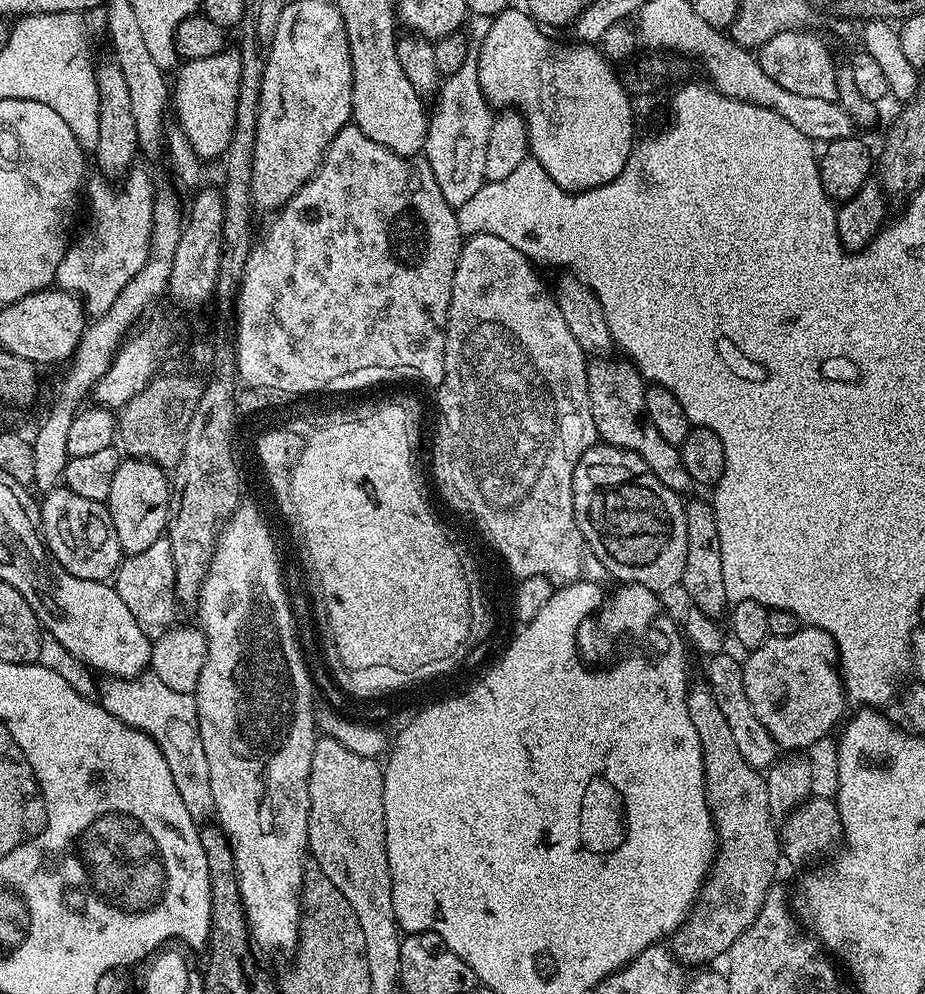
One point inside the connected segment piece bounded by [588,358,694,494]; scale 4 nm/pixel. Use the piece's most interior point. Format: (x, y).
(617, 400)

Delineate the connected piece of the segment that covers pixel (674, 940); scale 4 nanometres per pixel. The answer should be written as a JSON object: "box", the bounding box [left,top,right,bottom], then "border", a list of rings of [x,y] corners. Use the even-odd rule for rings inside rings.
{"box":[670,685,781,968],"border":[[[693,685],[687,696],[687,714],[698,732],[699,744],[702,746],[704,784],[707,790],[709,812],[713,816],[713,825],[718,839],[718,849],[714,863],[701,888],[700,895],[688,913],[683,925],[670,938],[670,951],[677,961],[693,968],[706,966],[708,962],[727,955],[734,942],[749,928],[759,910],[765,904],[766,894],[774,886],[774,876],[781,863],[779,829],[768,804],[768,788],[765,775],[750,766],[735,745],[734,734],[727,725],[726,718],[719,709],[717,700],[710,688],[705,685]]]}

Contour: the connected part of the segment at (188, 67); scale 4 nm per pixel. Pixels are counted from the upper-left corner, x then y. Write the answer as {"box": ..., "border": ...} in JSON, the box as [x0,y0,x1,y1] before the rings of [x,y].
{"box":[170,50,242,162],"border":[[[225,50],[214,54],[210,58],[198,58],[197,60],[190,60],[179,65],[178,71],[175,73],[176,84],[174,80],[174,87],[170,92],[170,108],[176,111],[176,120],[178,123],[178,131],[187,138],[188,144],[194,150],[194,154],[200,157],[201,161],[208,162],[208,160],[214,160],[214,162],[219,161],[223,153],[230,146],[231,136],[234,134],[235,130],[235,111],[238,110],[238,92],[239,92],[239,79],[242,73],[242,62],[240,61],[240,56],[236,50]]]}

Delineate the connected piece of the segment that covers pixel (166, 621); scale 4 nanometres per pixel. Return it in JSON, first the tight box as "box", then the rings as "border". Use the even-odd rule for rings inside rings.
{"box":[114,538,178,630],"border":[[[162,538],[153,542],[147,550],[142,550],[142,554],[124,556],[116,569],[114,587],[118,598],[126,602],[130,614],[134,614],[139,624],[149,629],[156,628],[155,630],[171,625],[175,621],[172,619],[176,616],[178,599],[175,592],[174,554],[168,539]]]}

